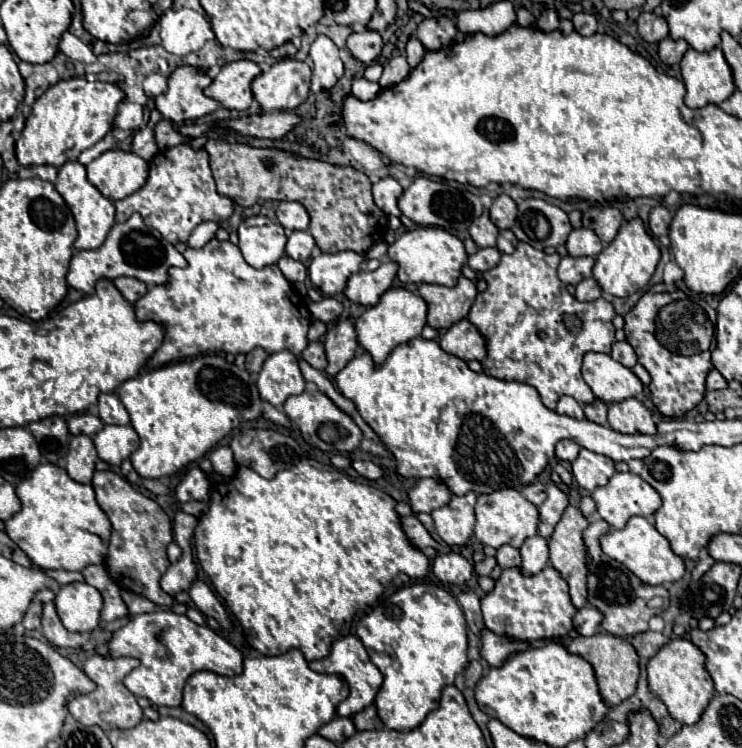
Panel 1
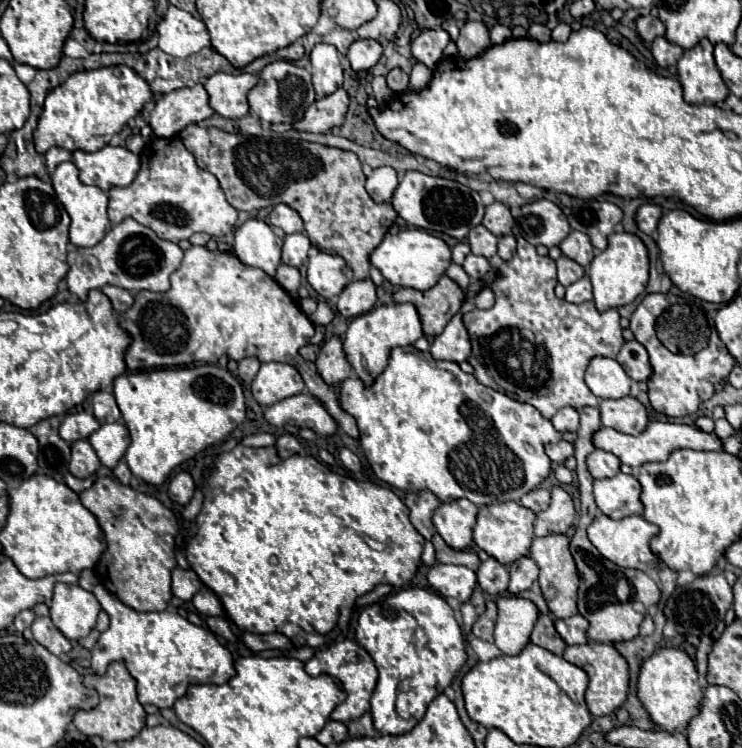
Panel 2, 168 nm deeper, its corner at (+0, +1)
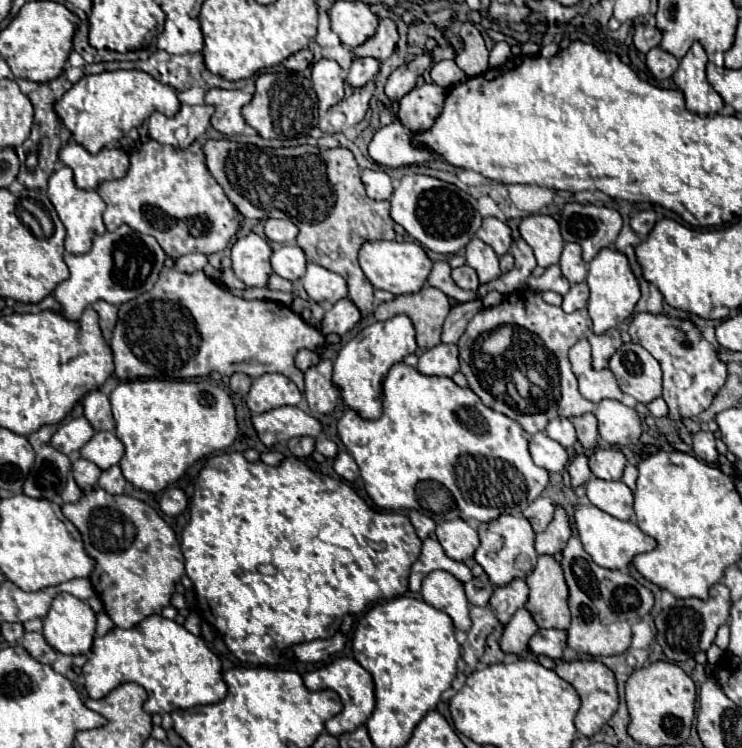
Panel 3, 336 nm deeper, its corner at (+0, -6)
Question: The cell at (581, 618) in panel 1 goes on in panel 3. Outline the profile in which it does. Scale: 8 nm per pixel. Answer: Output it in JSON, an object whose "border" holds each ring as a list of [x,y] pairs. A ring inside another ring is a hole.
{"border":[[[538,630],[530,640],[528,640],[530,652],[536,656],[548,656],[548,658],[562,658],[562,652],[566,650],[566,632],[560,630]]]}

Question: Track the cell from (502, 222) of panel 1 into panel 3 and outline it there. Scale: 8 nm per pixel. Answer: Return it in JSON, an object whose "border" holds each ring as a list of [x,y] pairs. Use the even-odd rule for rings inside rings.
{"border":[[[492,216],[484,218],[480,230],[476,232],[476,238],[486,242],[498,256],[508,254],[508,250],[512,246],[512,232],[510,232],[508,224],[498,218],[492,218]]]}

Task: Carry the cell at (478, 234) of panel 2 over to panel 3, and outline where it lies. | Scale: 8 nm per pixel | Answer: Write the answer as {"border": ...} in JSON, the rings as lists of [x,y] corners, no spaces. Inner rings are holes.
{"border":[[[472,238],[466,246],[466,264],[476,270],[480,284],[488,284],[502,274],[498,268],[496,252],[478,238]]]}

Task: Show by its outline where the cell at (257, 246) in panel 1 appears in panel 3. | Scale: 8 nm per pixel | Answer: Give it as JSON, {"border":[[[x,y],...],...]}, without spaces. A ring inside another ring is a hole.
{"border":[[[250,232],[232,246],[232,270],[246,286],[264,288],[272,268],[268,264],[272,248],[268,240]]]}

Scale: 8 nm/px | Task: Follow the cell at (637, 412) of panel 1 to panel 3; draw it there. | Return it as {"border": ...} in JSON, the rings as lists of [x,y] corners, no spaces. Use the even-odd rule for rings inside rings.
{"border":[[[602,400],[596,410],[598,434],[612,446],[638,444],[642,426],[636,410],[624,406],[618,400]]]}

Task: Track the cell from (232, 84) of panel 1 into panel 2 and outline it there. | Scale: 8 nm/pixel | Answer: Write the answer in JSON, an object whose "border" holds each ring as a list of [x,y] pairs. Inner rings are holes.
{"border":[[[214,73],[204,83],[210,107],[228,119],[240,119],[248,113],[246,93],[258,83],[258,77],[252,73]]]}

